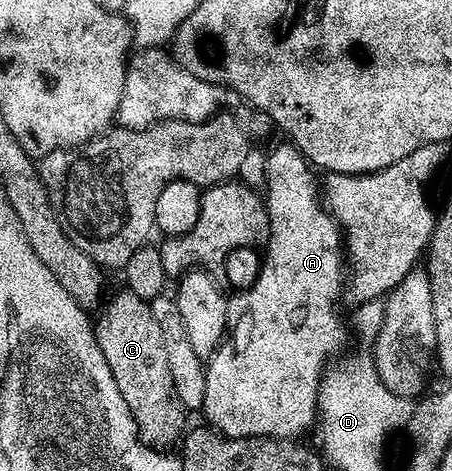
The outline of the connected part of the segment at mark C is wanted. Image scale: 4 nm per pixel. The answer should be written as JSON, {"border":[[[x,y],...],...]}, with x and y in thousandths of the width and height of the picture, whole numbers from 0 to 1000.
{"border":[[[283,611],[237,641],[221,652],[223,669],[215,684],[210,675],[201,694],[228,747],[228,764],[237,764],[241,775],[241,796],[254,807],[263,841],[272,841],[290,875],[303,926],[316,945],[338,955],[372,958],[403,936],[414,873],[378,807],[378,773],[369,773],[369,737],[361,730],[352,679],[343,679],[336,648],[292,624]]]}

